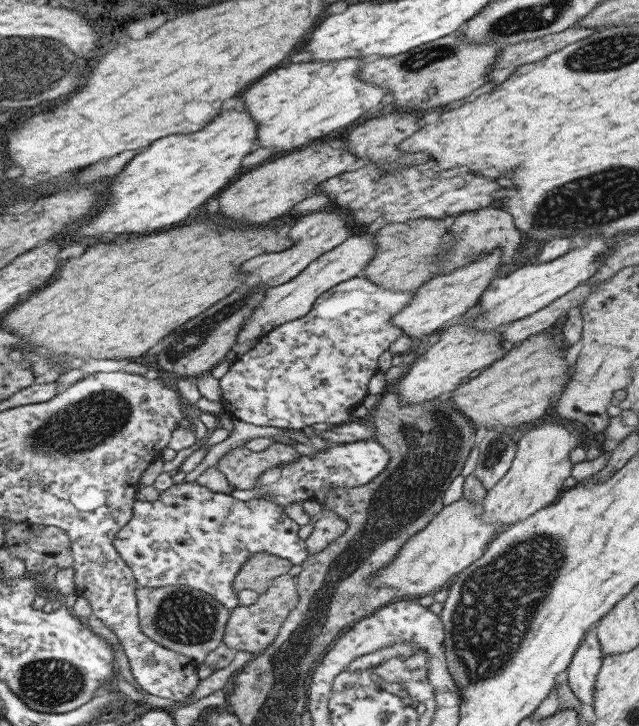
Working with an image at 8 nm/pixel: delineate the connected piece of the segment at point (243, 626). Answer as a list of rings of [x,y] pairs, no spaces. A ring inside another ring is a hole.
[[[289,573],[276,577],[266,592],[263,592],[254,604],[231,609],[228,622],[225,624],[223,644],[230,648],[258,653],[270,646],[290,611],[298,604],[298,591],[296,577]]]

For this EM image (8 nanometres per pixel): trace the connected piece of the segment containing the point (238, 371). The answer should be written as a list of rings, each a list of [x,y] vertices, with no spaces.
[[[355,277],[354,279],[340,282],[340,284],[333,286],[330,290],[321,293],[308,314],[305,314],[302,318],[285,322],[274,328],[271,332],[268,332],[252,350],[249,350],[246,354],[240,355],[236,361],[231,363],[227,373],[219,380],[222,389],[220,401],[224,412],[229,413],[232,418],[242,420],[242,422],[249,422],[256,426],[271,426],[280,429],[310,428],[313,424],[316,424],[316,422],[342,425],[343,423],[352,421],[351,411],[357,405],[361,404],[363,398],[369,394],[368,383],[372,376],[379,372],[379,356],[390,348],[391,343],[404,335],[398,327],[394,327],[394,325],[391,324],[391,316],[400,312],[411,301],[414,295],[415,289],[402,292],[401,290],[382,288],[379,284],[368,281],[366,277]]]

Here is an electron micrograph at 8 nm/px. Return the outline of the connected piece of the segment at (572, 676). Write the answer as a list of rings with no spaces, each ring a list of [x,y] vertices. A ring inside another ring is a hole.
[[[592,628],[585,634],[583,643],[574,652],[565,670],[568,673],[568,686],[580,704],[594,706],[594,686],[603,657],[599,638]]]

